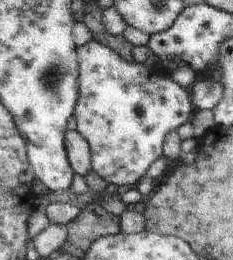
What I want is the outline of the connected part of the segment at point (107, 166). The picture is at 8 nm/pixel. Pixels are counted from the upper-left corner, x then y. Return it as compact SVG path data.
M95 39L78 46L76 50L79 52L80 99L73 116L77 121L76 131L90 144L94 171L114 185L137 185L150 170L150 166L158 158L164 157L164 144L168 137L192 121L196 106L192 101L191 88L182 87L173 81L167 71L163 73L159 70L158 63L144 66L137 62L127 62L107 43Z

